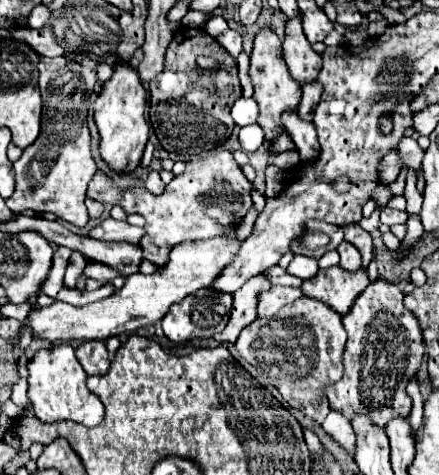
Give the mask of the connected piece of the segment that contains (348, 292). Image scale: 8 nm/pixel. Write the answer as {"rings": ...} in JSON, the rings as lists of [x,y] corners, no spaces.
{"rings":[[[330,266],[318,270],[314,278],[302,282],[302,292],[310,298],[324,300],[338,314],[346,314],[354,304],[356,296],[368,286],[368,268],[356,272],[342,270],[340,266]]]}

